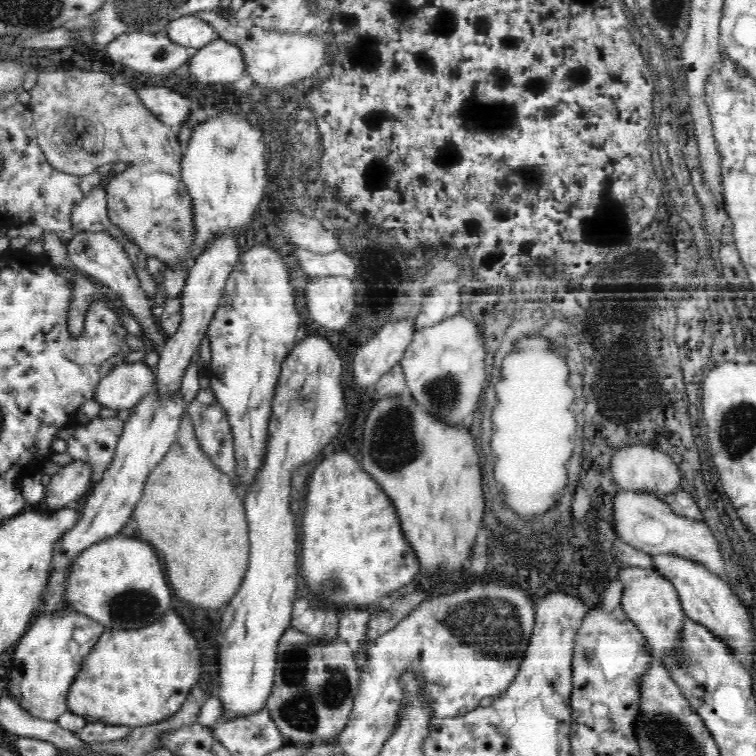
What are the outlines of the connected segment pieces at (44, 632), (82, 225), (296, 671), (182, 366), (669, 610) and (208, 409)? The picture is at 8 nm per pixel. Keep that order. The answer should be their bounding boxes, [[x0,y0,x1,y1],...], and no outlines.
[[5,605,105,722],[72,188,119,238],[265,626,361,746],[155,234,240,395],[613,566,685,661],[186,387,237,487]]

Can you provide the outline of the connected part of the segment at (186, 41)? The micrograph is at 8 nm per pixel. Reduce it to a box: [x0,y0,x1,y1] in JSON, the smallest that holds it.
[166,15,218,49]

